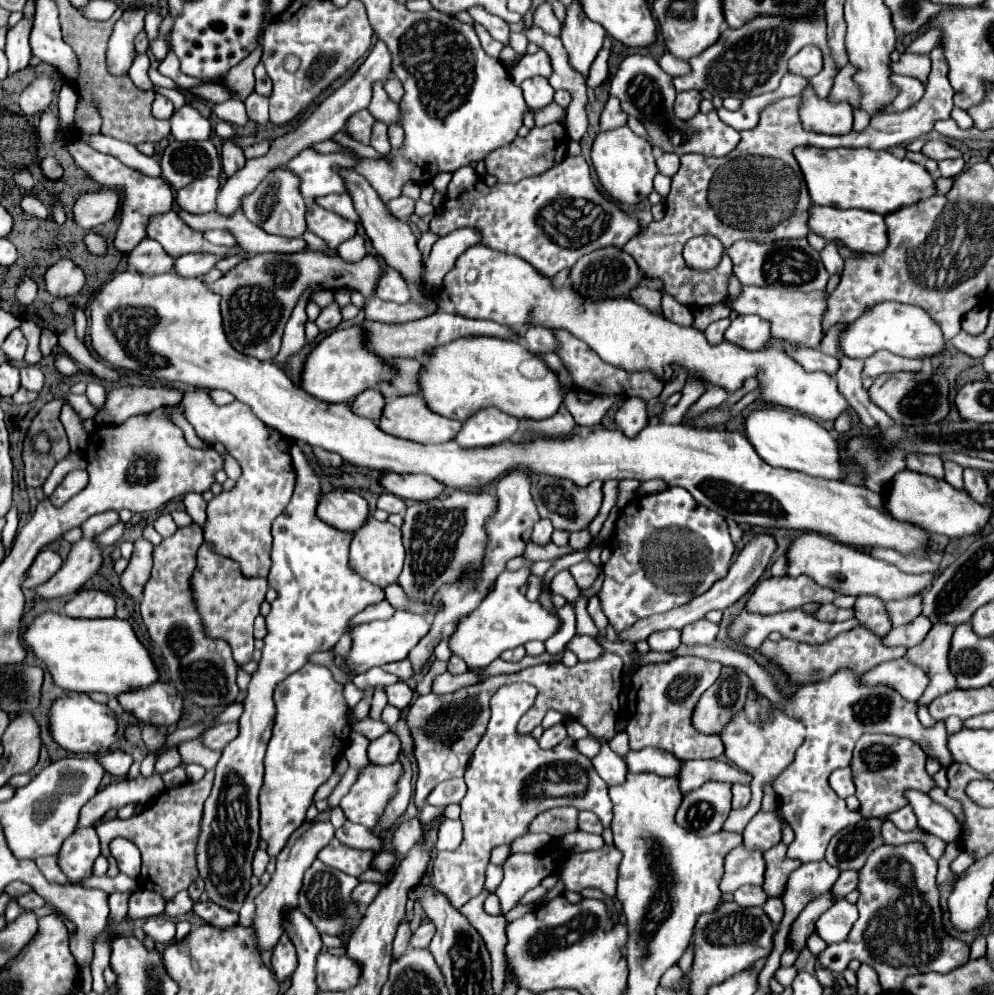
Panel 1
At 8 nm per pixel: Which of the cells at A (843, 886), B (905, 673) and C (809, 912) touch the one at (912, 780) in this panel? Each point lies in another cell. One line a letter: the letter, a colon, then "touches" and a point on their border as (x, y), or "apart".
A: apart
B: apart
C: apart

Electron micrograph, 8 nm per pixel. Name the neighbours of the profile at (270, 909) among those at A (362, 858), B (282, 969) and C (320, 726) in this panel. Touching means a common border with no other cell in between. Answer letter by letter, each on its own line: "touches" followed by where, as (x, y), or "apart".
A: touches (324, 846)
B: touches (277, 941)
C: touches (284, 846)

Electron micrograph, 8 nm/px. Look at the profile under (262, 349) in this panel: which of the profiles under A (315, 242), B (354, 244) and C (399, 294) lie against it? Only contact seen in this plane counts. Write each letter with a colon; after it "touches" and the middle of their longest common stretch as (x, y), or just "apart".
A: touches (321, 250)
B: touches (350, 261)
C: touches (377, 283)

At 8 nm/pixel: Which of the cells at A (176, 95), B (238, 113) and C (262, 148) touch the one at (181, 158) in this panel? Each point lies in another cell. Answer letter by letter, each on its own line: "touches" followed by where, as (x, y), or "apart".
A: apart
B: apart
C: apart

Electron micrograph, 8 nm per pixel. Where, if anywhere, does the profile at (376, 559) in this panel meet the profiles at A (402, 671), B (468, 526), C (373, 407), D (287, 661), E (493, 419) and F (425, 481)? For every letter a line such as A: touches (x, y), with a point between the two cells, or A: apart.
A: apart
B: touches (404, 554)
C: apart
D: touches (356, 570)
E: apart
F: apart

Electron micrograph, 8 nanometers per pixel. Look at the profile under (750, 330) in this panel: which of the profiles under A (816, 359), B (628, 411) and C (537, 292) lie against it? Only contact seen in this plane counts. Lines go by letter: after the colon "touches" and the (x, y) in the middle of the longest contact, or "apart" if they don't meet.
A: apart
B: apart
C: touches (743, 347)

